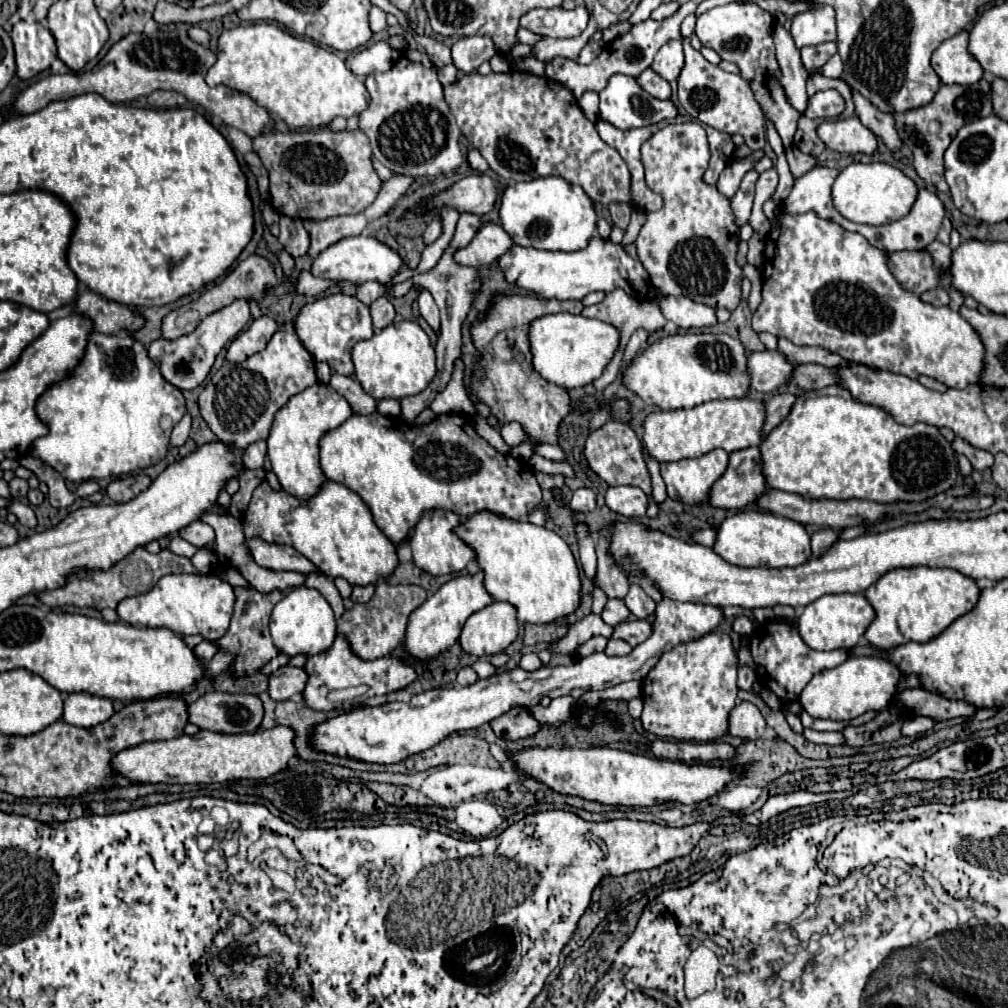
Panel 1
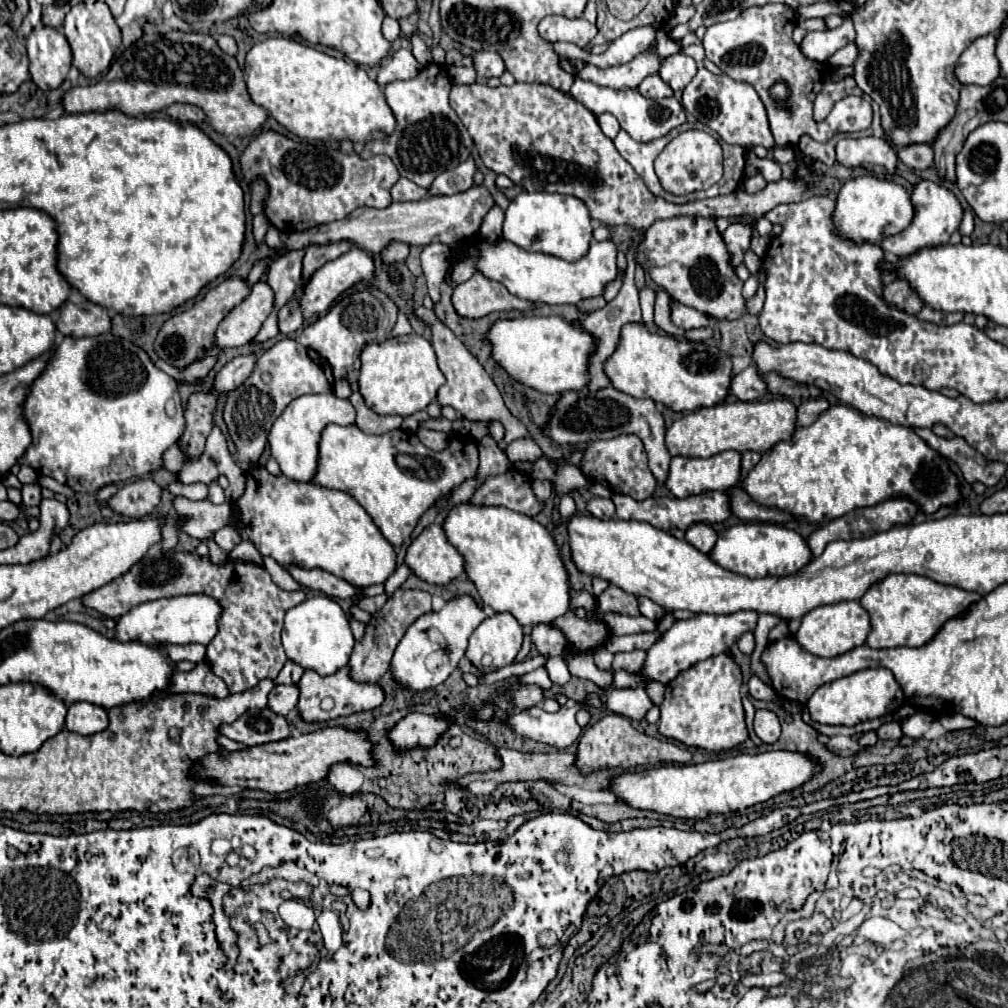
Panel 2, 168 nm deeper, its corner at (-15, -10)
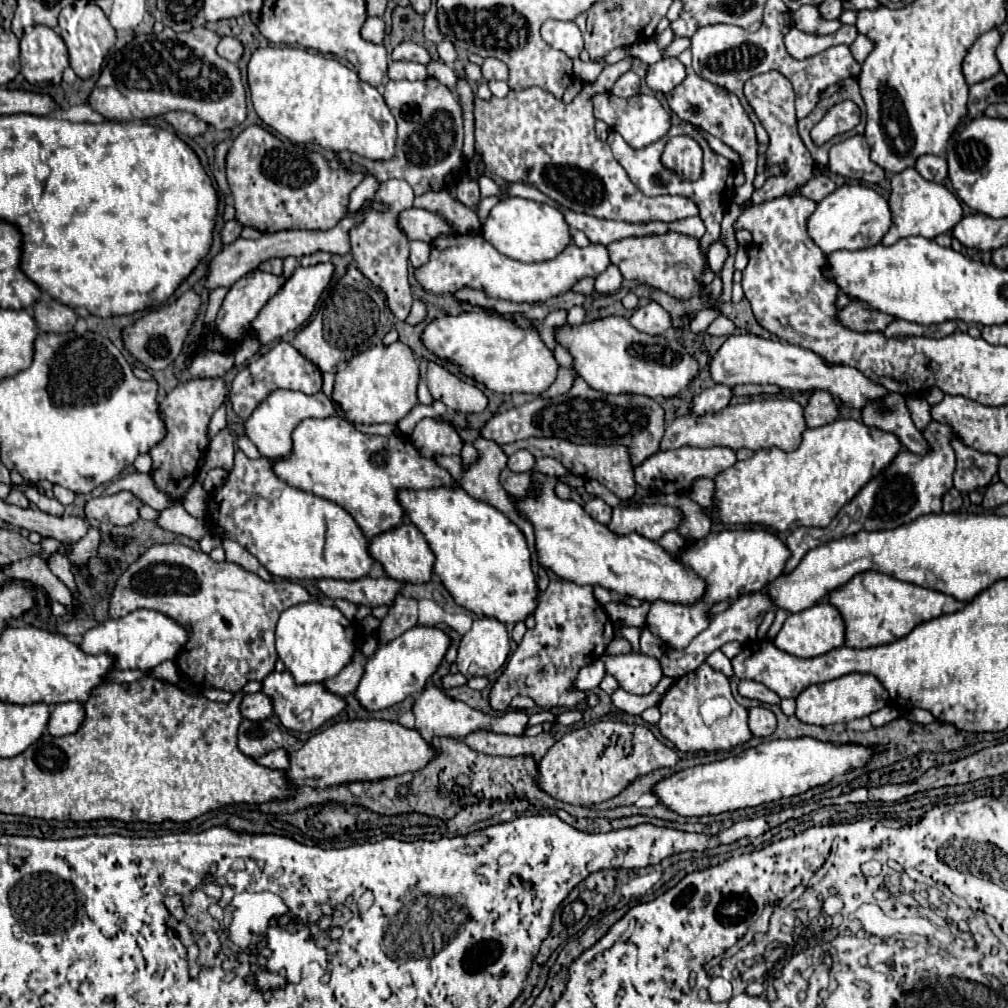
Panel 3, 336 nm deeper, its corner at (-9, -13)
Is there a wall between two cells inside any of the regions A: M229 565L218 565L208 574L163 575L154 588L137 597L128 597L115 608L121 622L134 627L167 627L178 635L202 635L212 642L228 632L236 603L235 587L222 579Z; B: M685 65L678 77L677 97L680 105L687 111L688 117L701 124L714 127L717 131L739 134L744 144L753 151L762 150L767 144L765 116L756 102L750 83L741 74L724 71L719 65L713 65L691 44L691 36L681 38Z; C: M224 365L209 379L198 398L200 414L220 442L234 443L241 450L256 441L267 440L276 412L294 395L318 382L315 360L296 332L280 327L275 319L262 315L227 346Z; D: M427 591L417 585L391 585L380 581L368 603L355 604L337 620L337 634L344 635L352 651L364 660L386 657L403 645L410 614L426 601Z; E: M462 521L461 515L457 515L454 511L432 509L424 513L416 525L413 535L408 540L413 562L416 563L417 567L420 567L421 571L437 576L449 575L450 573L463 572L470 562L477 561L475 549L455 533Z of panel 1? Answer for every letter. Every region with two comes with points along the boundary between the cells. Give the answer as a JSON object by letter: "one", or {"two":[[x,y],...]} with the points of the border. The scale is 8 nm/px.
{"A":"one","B":"one","C":{"two":[[280,327],[261,350],[251,354],[242,361],[226,360]]},"D":"one","E":"one"}

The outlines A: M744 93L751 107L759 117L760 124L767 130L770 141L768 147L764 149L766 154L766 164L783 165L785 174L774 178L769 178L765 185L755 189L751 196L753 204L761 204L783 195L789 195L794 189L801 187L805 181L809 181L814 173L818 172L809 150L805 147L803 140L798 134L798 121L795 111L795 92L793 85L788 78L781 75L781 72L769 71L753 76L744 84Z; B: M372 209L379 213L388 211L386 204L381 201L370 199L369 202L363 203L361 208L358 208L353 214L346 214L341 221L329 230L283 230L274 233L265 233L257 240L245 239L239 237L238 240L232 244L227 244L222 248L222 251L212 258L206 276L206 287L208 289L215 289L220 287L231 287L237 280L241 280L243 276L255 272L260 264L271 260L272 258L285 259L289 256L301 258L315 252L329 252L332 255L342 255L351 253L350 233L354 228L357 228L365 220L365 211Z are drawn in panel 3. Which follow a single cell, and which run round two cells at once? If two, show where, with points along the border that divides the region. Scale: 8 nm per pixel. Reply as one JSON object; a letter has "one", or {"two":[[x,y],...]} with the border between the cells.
{"A":"one","B":"one"}

